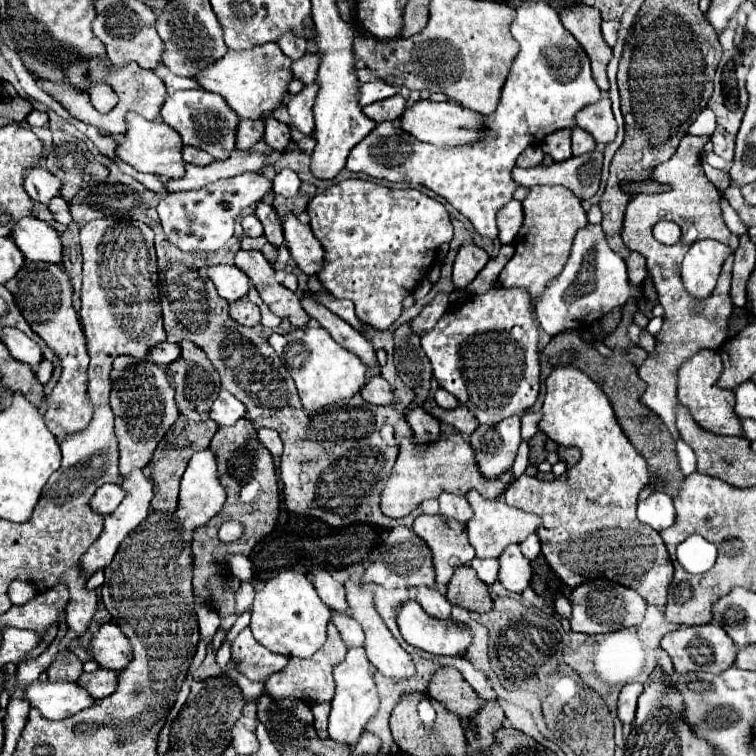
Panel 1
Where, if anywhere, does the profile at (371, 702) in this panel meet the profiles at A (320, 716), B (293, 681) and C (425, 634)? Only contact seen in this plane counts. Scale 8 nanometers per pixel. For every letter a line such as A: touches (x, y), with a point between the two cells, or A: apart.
A: touches (328, 720)
B: touches (333, 676)
C: apart

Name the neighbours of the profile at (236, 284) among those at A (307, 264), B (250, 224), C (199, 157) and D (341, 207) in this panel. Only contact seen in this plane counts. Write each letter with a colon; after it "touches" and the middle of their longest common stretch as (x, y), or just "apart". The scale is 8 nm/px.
A: apart
B: apart
C: apart
D: apart

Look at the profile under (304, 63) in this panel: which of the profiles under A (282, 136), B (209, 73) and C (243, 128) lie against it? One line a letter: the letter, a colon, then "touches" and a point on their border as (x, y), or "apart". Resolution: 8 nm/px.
A: apart
B: touches (291, 70)
C: apart

